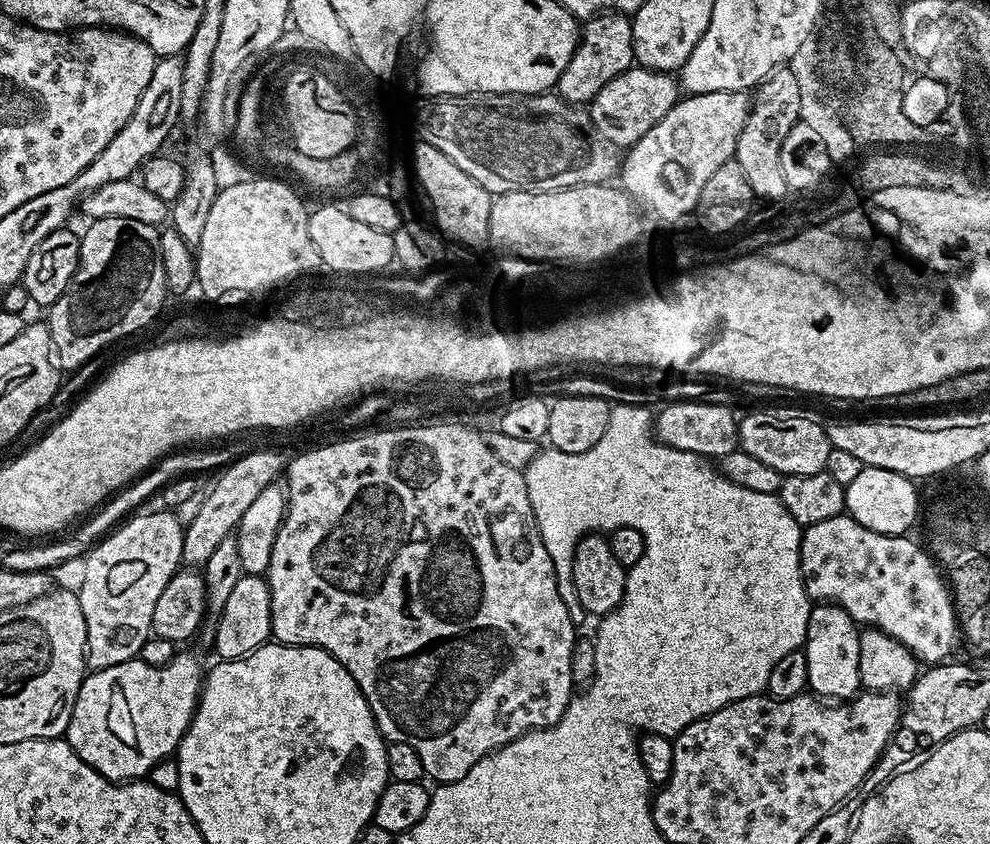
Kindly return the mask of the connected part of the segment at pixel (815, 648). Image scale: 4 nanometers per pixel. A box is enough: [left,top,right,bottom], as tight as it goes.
[802,602,861,702]

